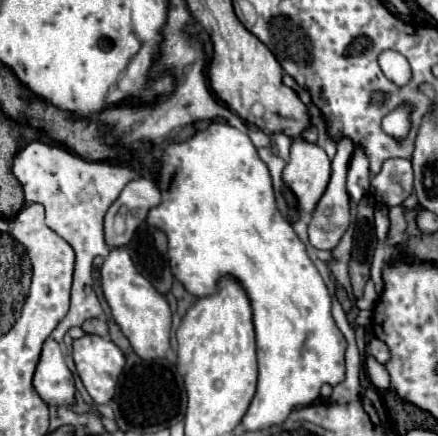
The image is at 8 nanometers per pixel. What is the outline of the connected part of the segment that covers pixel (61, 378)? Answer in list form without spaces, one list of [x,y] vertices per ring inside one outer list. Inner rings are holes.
[[[49,337],[43,345],[41,359],[37,363],[33,377],[33,387],[39,393],[39,397],[47,403],[67,405],[73,401],[75,393],[73,375],[65,365],[59,343],[53,337]]]

